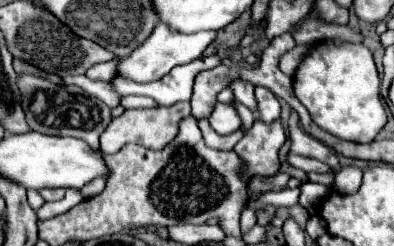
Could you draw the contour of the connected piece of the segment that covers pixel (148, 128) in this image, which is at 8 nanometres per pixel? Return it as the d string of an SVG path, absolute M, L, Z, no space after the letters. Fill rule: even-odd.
M178 102L172 104L168 108L158 106L158 108L136 108L136 110L126 110L122 116L114 118L112 124L106 128L106 132L100 136L100 150L104 154L116 154L124 144L140 144L144 148L150 150L160 150L164 148L168 142L172 142L172 138L178 132L178 122L190 116L190 102Z

